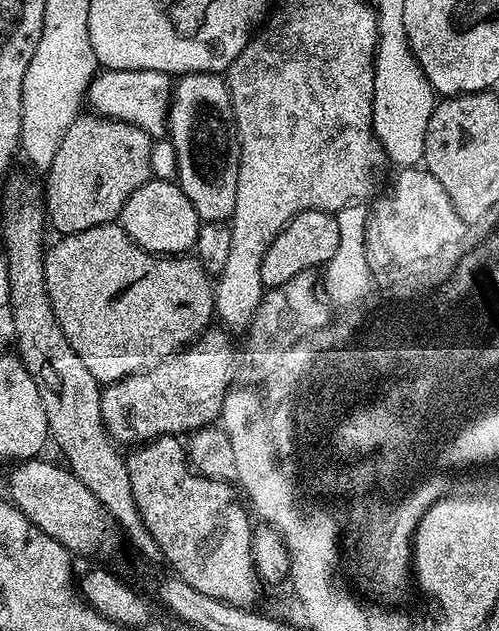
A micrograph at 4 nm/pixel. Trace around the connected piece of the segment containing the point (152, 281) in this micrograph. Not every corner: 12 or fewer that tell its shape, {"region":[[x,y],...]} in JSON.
{"region":[[120,223],[51,245],[53,310],[98,383],[215,317],[196,256]]}

